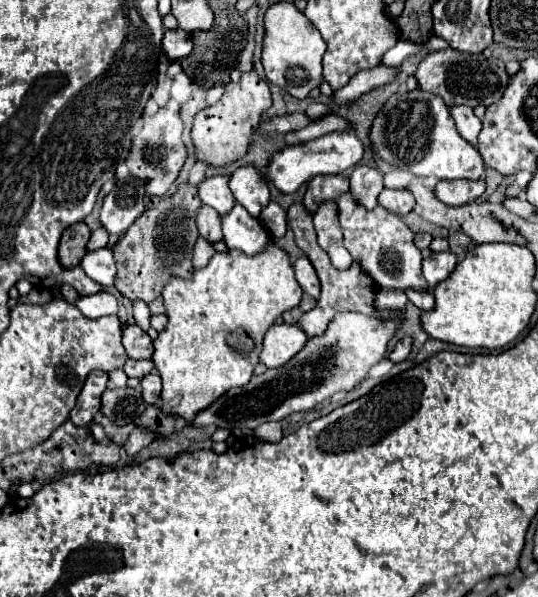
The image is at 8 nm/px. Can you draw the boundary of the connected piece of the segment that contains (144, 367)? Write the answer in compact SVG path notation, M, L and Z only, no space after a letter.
M129 359L123 365L123 371L127 373L127 377L137 377L137 379L143 379L145 375L149 375L151 369L153 369L151 359Z

